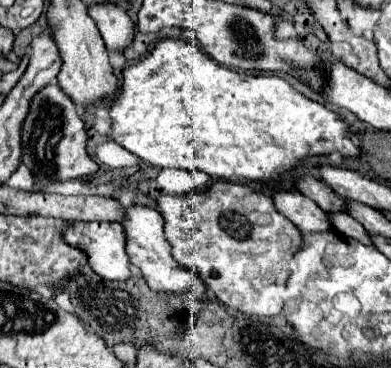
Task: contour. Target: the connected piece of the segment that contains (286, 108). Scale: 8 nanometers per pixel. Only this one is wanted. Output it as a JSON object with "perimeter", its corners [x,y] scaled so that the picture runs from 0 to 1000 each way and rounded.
{"perimeter":[[[417,103],[417,109],[407,109],[396,120],[396,130],[371,158],[361,158],[340,179],[315,185],[309,201],[315,201],[315,234],[289,261],[289,272],[279,277],[279,321],[284,321],[284,364],[279,364],[279,375],[289,375],[320,408],[330,408],[335,418],[355,424],[366,440],[376,440],[386,451],[514,462],[514,467],[524,467],[524,473],[535,473],[545,484],[570,484],[570,489],[596,489],[596,484],[688,489],[688,484],[708,484],[714,473],[724,473],[734,462],[760,457],[765,440],[775,429],[790,429],[790,424],[847,418],[857,408],[872,413],[882,429],[918,424],[918,402],[887,375],[887,337],[877,326],[867,326],[862,310],[847,304],[841,293],[831,293],[826,283],[780,266],[739,223],[729,223],[729,212],[719,212],[719,207],[647,207],[647,201],[632,201],[632,196],[601,196],[591,185],[575,185],[575,179],[555,174],[545,158],[535,158],[524,141],[514,141],[504,125],[478,114],[473,103]]]}

